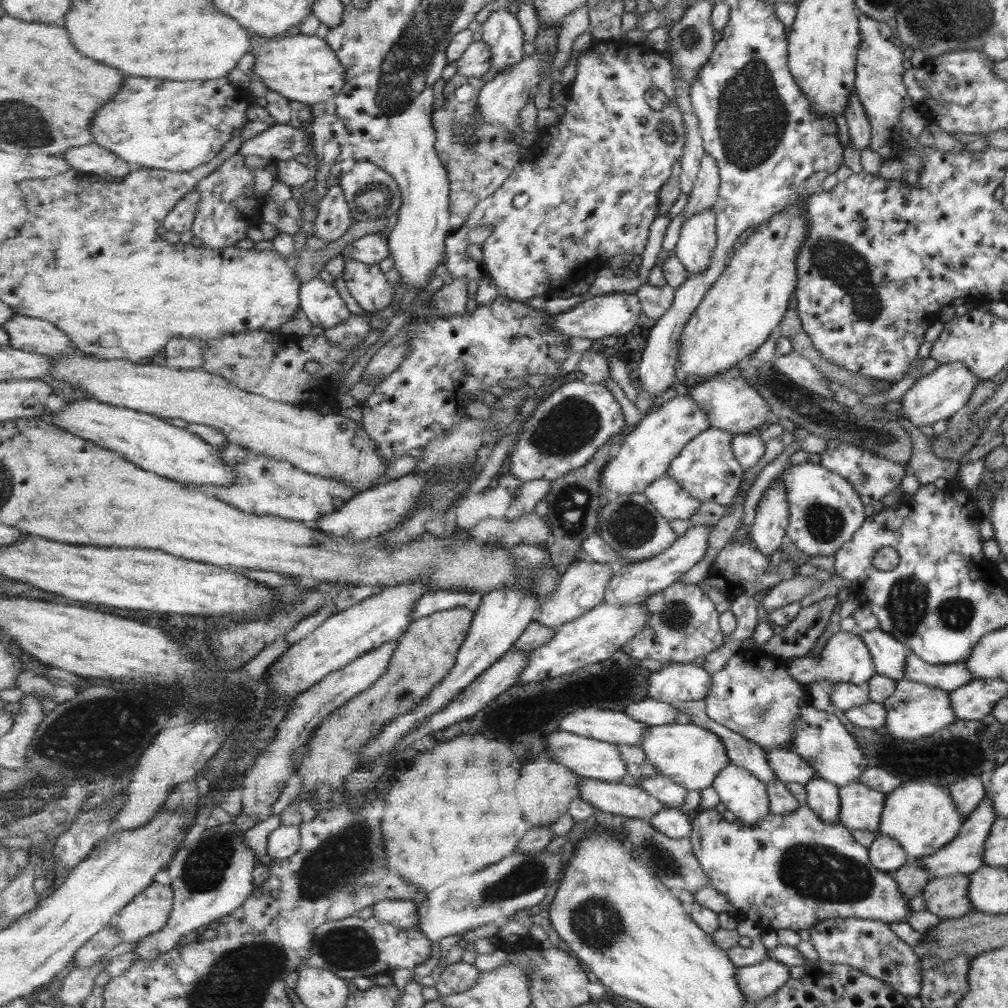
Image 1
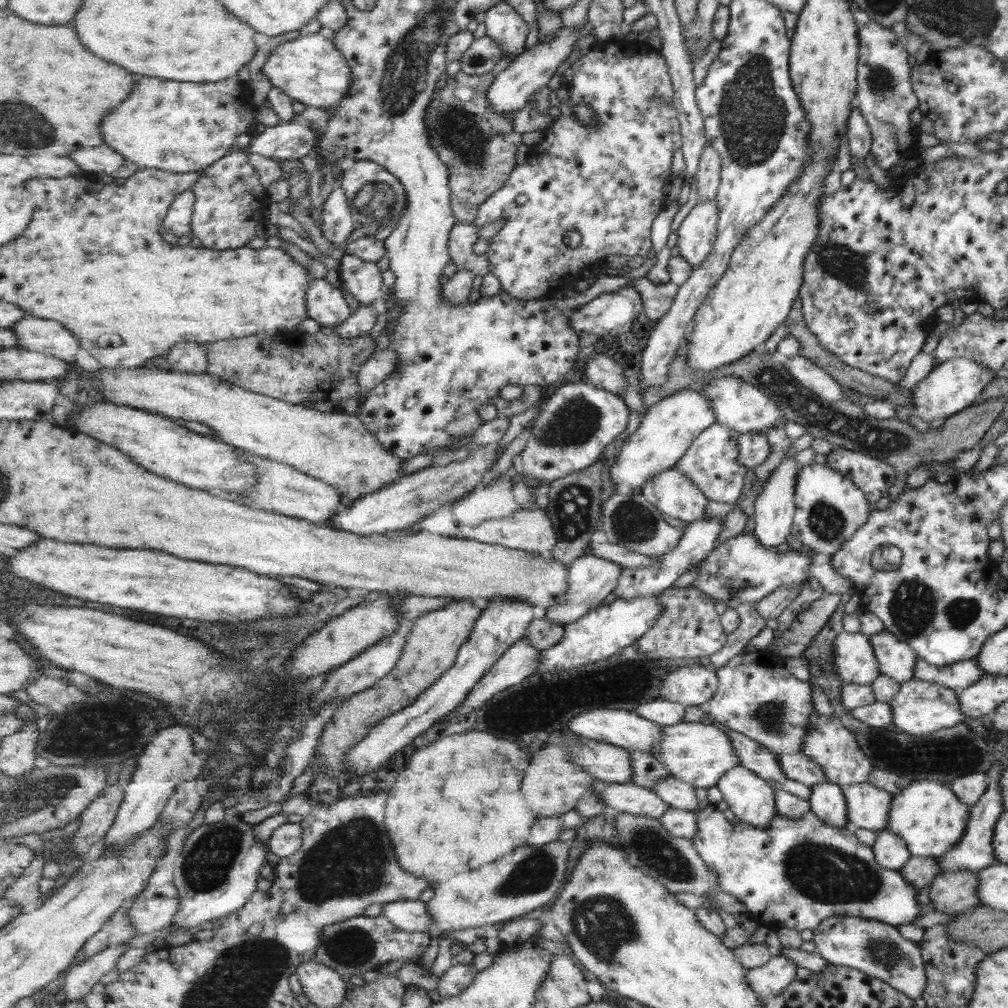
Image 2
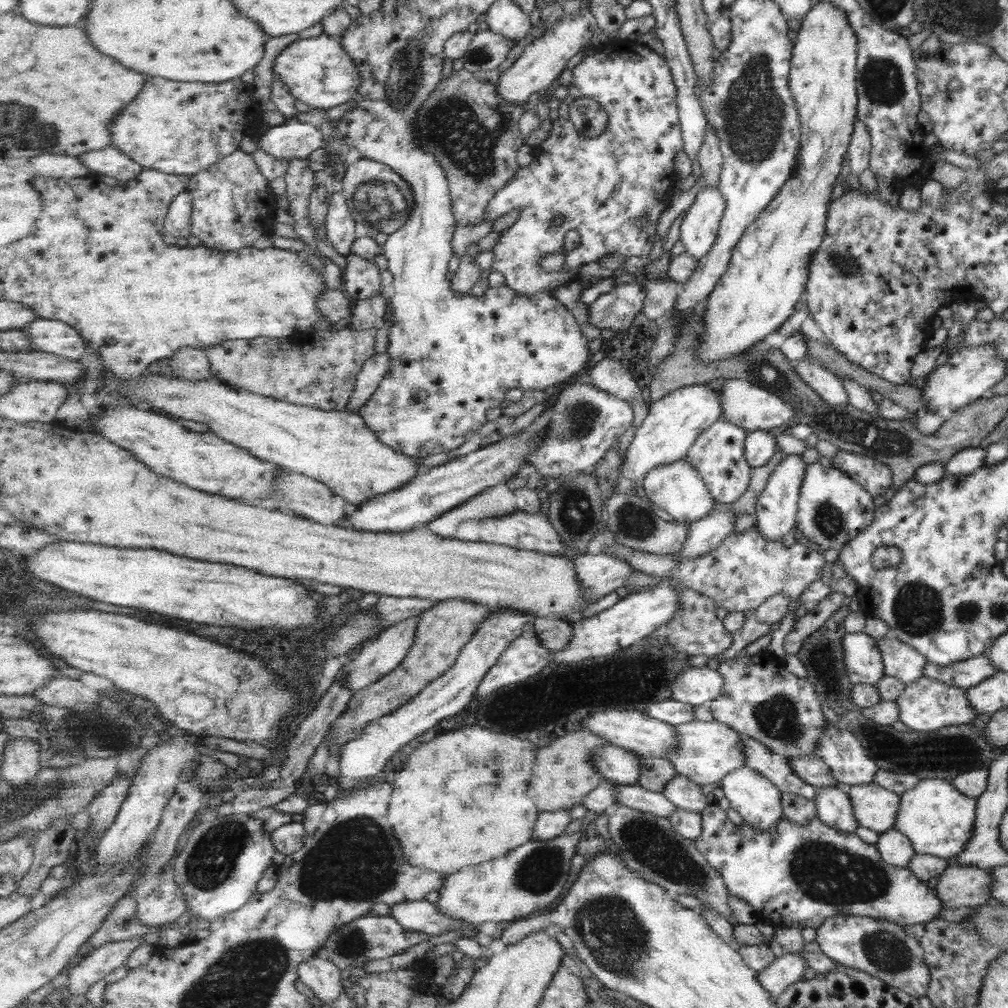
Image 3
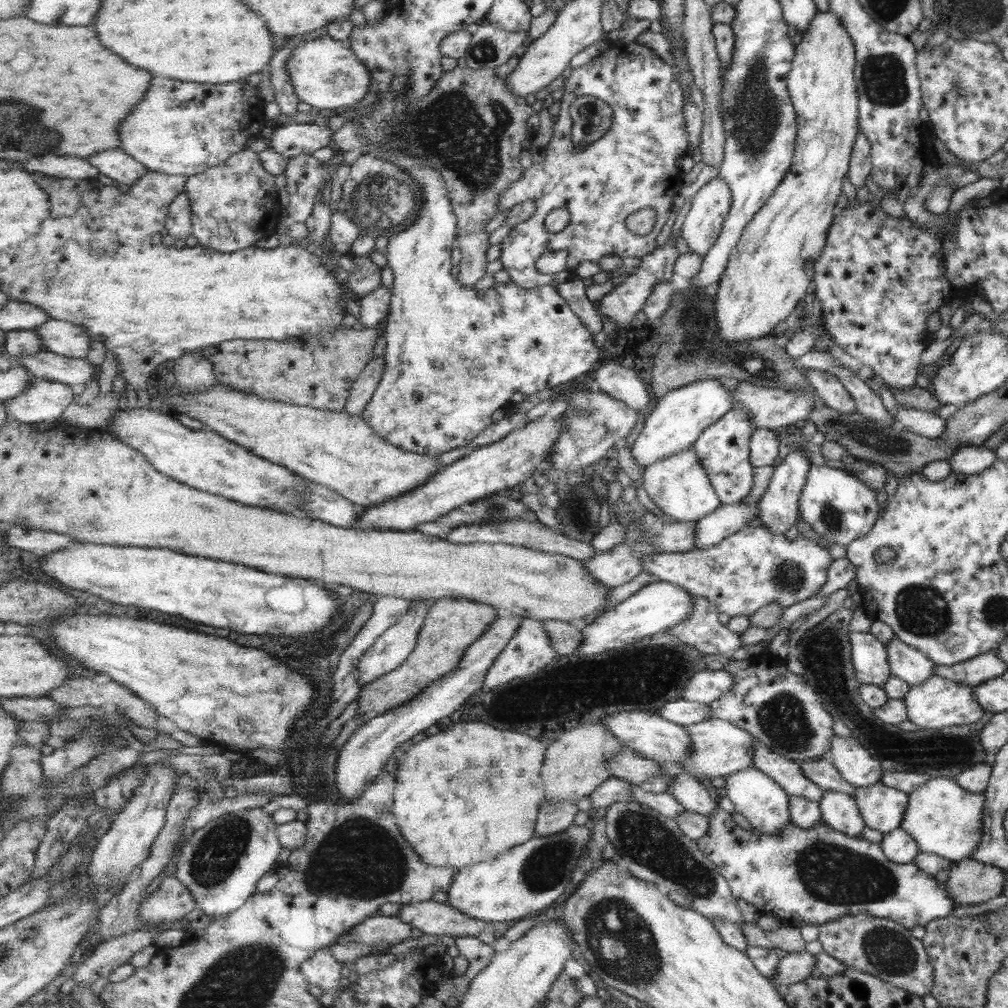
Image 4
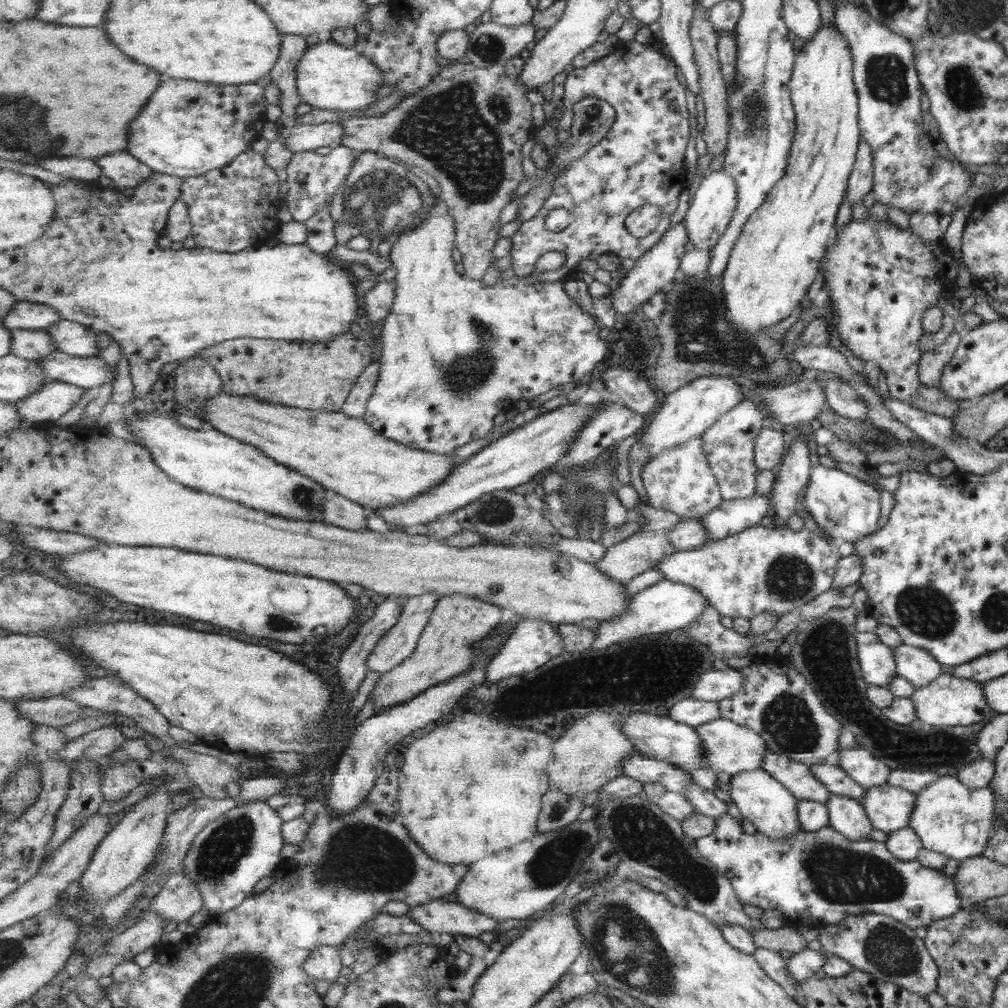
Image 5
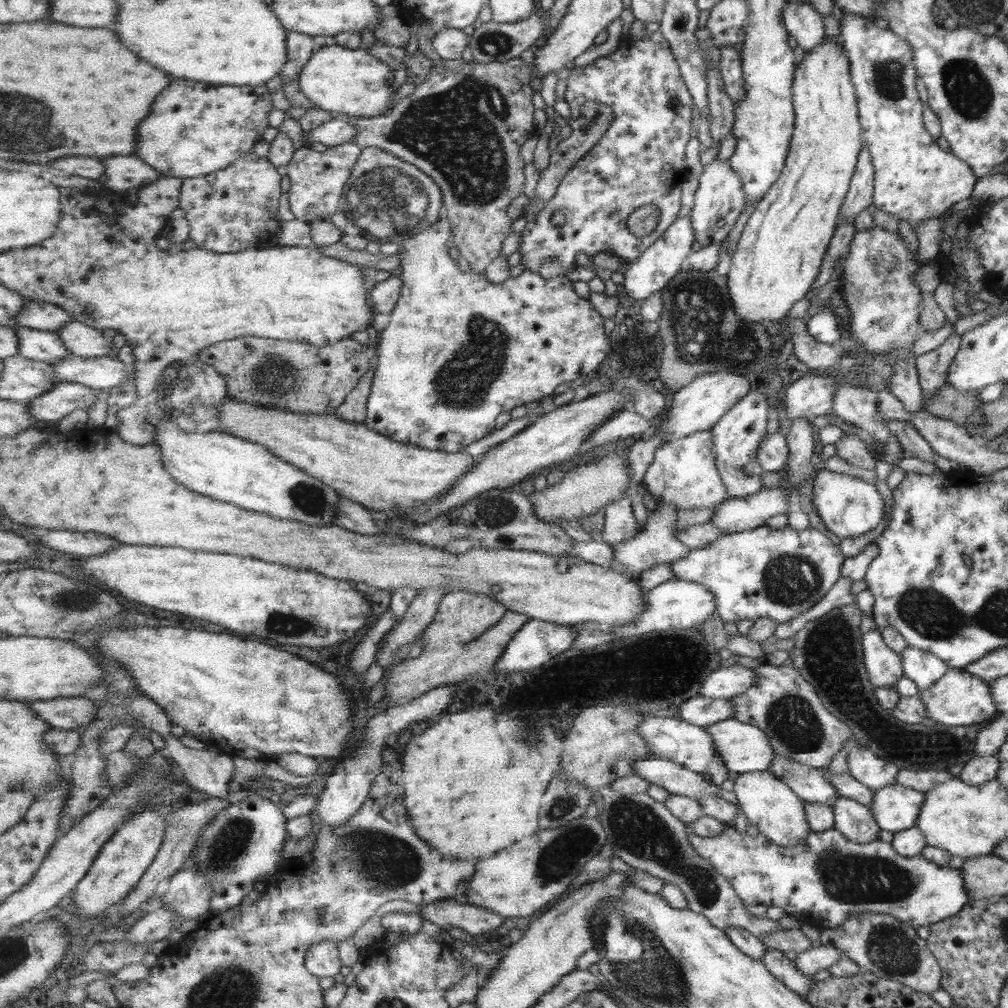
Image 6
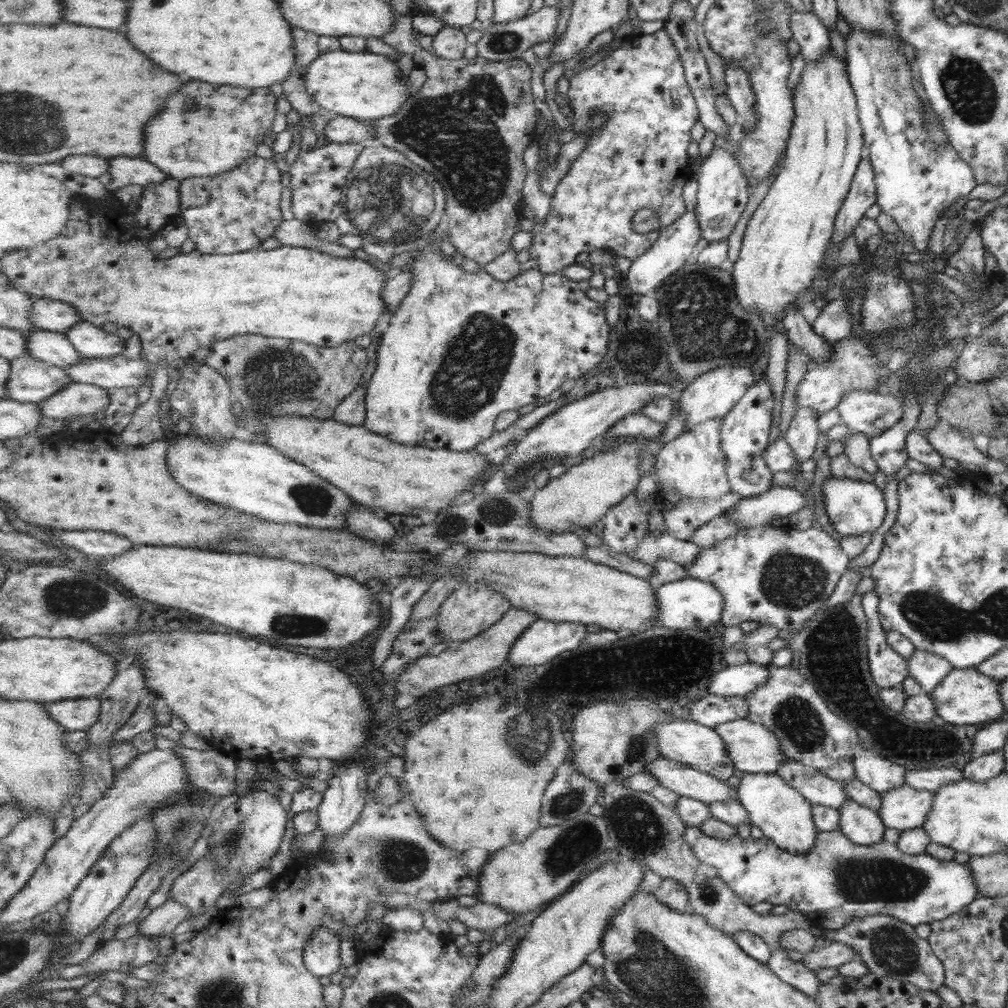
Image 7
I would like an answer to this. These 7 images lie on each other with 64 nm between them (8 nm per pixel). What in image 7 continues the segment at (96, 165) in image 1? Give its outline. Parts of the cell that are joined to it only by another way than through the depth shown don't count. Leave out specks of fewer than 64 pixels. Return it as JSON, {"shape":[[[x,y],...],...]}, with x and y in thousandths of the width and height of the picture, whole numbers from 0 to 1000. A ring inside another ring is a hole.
{"shape":[[[109,156],[108,160],[110,179],[105,186],[112,192],[115,188],[129,183],[145,185],[162,181],[170,176],[162,168],[142,156]]]}

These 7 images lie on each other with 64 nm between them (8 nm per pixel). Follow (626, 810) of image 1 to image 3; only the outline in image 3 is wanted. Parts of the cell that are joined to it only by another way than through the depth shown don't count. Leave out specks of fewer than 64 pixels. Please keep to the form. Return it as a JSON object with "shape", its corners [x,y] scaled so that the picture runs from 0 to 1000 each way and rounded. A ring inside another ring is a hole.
{"shape":[[[614,779],[611,784],[612,799],[618,798],[631,802],[634,806],[645,806],[650,810],[663,811],[674,803],[670,797],[660,790],[659,786],[647,785],[632,779]]]}

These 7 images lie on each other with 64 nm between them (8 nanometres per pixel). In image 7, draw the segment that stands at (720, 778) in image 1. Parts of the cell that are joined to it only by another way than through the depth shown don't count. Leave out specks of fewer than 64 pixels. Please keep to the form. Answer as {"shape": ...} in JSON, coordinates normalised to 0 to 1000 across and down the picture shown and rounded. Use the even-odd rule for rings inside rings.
{"shape":[[[741,767],[733,772],[730,786],[730,795],[741,805],[742,815],[751,819],[759,831],[762,831],[771,841],[788,846],[802,846],[803,841],[807,839],[810,832],[808,829],[812,826],[812,823],[805,813],[805,798],[791,784],[779,778],[779,775],[769,767]]]}

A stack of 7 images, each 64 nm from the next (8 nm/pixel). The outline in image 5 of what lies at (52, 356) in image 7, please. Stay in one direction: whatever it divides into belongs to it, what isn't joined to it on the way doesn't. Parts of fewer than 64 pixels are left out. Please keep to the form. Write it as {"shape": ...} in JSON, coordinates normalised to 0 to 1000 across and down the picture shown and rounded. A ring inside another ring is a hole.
{"shape":[[[12,326],[11,351],[36,358],[57,348],[52,333],[46,327]]]}

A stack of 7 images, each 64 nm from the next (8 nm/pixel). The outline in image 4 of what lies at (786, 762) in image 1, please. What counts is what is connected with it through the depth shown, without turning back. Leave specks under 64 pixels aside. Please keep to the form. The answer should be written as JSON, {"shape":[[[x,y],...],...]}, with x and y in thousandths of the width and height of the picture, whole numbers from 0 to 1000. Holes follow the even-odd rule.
{"shape":[[[811,751],[791,757],[797,770],[816,785],[830,785],[845,790],[846,785],[850,782],[834,772],[822,754]]]}

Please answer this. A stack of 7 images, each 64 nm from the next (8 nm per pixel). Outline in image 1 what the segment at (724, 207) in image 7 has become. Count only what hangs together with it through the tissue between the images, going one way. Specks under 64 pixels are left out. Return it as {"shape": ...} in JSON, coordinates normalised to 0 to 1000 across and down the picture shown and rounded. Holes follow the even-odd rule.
{"shape":[[[698,206],[677,221],[669,250],[686,274],[697,270],[706,258],[710,244],[709,224],[706,206]]]}

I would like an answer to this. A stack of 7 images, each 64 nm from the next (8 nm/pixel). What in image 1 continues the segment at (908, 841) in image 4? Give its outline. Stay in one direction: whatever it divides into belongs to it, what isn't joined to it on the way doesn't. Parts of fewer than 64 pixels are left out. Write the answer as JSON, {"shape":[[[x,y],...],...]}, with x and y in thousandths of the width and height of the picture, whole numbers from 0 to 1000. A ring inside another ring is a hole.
{"shape":[[[868,825],[867,832],[859,842],[862,855],[872,865],[888,864],[903,853],[887,831],[872,825]]]}

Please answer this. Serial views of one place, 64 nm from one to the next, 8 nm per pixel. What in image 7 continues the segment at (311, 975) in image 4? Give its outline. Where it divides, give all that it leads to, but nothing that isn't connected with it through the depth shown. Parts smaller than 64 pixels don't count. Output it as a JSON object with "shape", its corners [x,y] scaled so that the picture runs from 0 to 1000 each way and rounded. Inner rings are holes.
{"shape":[[[313,921],[313,927],[306,932],[303,939],[302,954],[307,964],[314,969],[326,969],[332,964],[340,964],[336,948],[338,932],[338,928],[329,921]]]}

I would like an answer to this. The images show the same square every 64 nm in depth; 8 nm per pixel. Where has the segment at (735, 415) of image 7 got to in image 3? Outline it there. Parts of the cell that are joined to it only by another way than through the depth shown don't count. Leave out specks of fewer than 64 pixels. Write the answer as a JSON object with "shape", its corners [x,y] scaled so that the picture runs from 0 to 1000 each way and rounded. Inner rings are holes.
{"shape":[[[715,412],[705,424],[695,428],[683,448],[684,460],[694,469],[711,499],[725,500],[740,487],[746,466],[745,461],[737,454],[736,440],[741,430],[741,427],[721,419]]]}

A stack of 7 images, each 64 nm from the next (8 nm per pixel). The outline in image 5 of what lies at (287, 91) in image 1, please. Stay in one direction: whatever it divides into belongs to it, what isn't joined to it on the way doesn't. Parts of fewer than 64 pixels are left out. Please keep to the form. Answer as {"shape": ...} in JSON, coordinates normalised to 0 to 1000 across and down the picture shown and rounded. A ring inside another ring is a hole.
{"shape":[[[328,37],[322,42],[315,42],[309,46],[297,62],[295,67],[295,86],[296,92],[300,95],[303,102],[310,106],[320,107],[335,112],[337,115],[356,115],[357,109],[362,109],[364,105],[372,103],[374,99],[374,89],[382,84],[380,70],[370,63],[366,57],[354,50],[354,48],[344,48],[334,44]]]}

